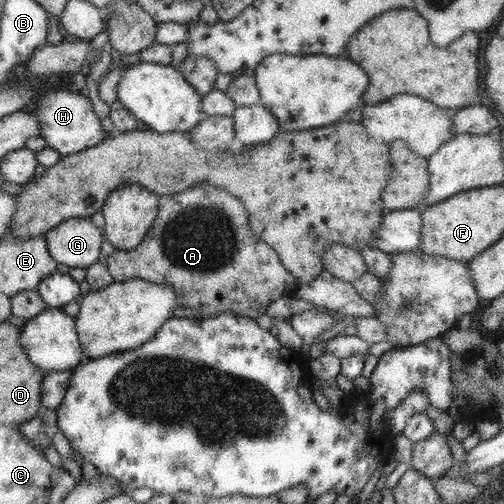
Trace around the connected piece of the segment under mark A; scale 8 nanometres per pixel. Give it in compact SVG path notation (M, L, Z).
M200 183L181 193L159 195L158 208L152 228L146 233L140 246L130 251L115 249L112 254L106 256L105 265L115 282L142 279L169 284L177 292L179 306L196 312L198 319L208 319L222 313L255 319L260 314L266 314L266 307L271 302L280 296L292 295L296 290L297 278L286 270L278 253L262 242L251 229L245 204L226 190L218 190L210 183Z

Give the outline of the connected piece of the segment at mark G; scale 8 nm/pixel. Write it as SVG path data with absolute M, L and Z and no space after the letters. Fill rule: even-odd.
M72 218L44 234L48 253L57 263L69 268L88 268L98 261L103 231L90 218Z

